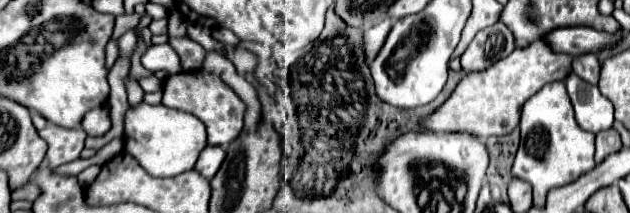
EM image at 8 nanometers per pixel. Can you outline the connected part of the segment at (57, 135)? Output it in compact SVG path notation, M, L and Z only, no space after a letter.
M49 123L43 131L39 131L41 139L49 145L47 149L47 165L49 169L57 169L63 163L75 161L83 149L83 141L87 133L81 127L65 129Z

